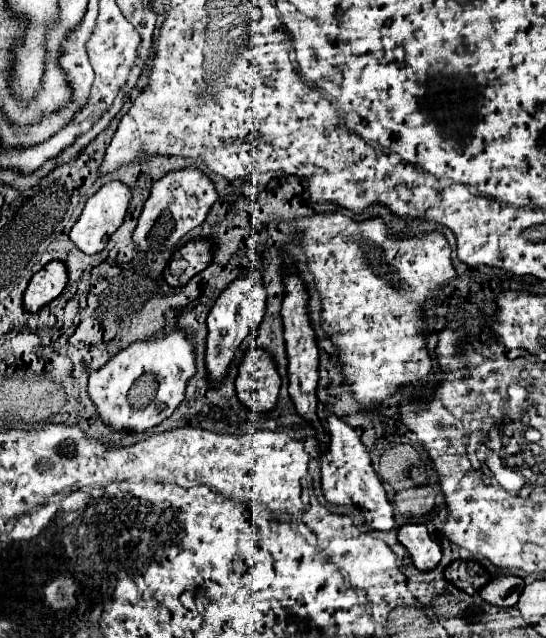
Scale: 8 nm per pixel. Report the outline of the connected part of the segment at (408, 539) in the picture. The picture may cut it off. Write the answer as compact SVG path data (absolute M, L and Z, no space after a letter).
M418 523L402 525L398 531L398 541L408 549L412 563L420 571L432 571L442 559L442 549L430 537L426 525L418 525Z

